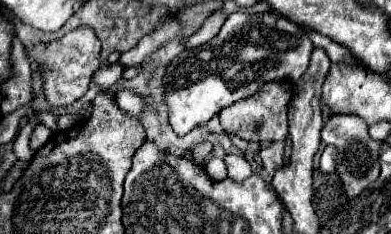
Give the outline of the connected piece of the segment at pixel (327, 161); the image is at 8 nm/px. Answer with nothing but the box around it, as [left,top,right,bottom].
[319,147,335,173]

